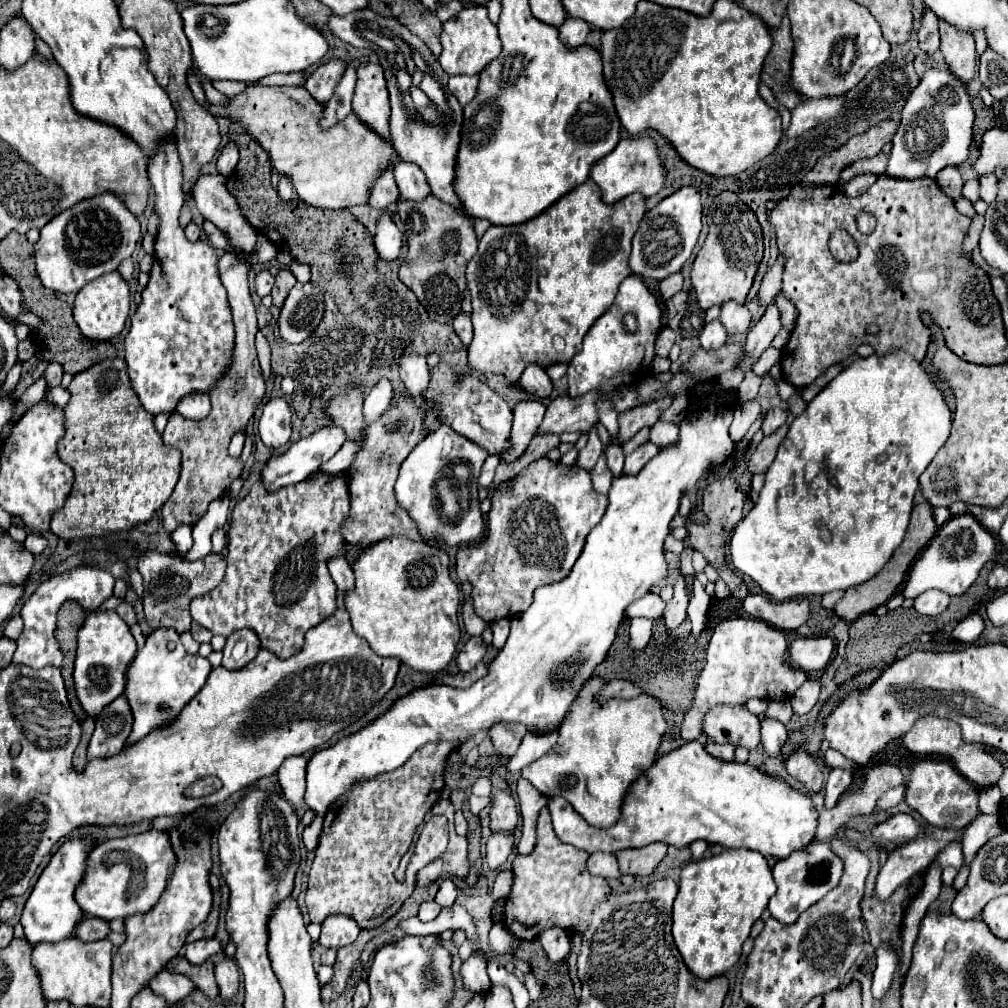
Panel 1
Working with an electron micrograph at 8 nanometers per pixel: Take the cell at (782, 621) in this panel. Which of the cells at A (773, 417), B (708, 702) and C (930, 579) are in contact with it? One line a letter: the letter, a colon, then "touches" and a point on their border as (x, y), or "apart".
A: apart
B: touches (768, 624)
C: apart

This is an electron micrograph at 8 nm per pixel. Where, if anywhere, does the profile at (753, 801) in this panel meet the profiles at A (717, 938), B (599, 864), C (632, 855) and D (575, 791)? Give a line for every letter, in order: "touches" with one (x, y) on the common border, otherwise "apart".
A: touches (750, 849)
B: touches (604, 851)
C: touches (643, 846)
D: touches (620, 806)

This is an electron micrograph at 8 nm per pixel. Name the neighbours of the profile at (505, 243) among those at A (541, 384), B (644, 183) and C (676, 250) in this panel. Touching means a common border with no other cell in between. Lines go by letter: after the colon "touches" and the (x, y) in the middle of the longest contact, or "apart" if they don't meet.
A: touches (528, 366)
B: touches (618, 200)
C: touches (630, 243)

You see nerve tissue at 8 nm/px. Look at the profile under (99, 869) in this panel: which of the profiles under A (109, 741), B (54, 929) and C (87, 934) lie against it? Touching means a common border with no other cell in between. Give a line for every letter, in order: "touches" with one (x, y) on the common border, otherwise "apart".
A: apart
B: touches (79, 882)
C: touches (97, 917)

